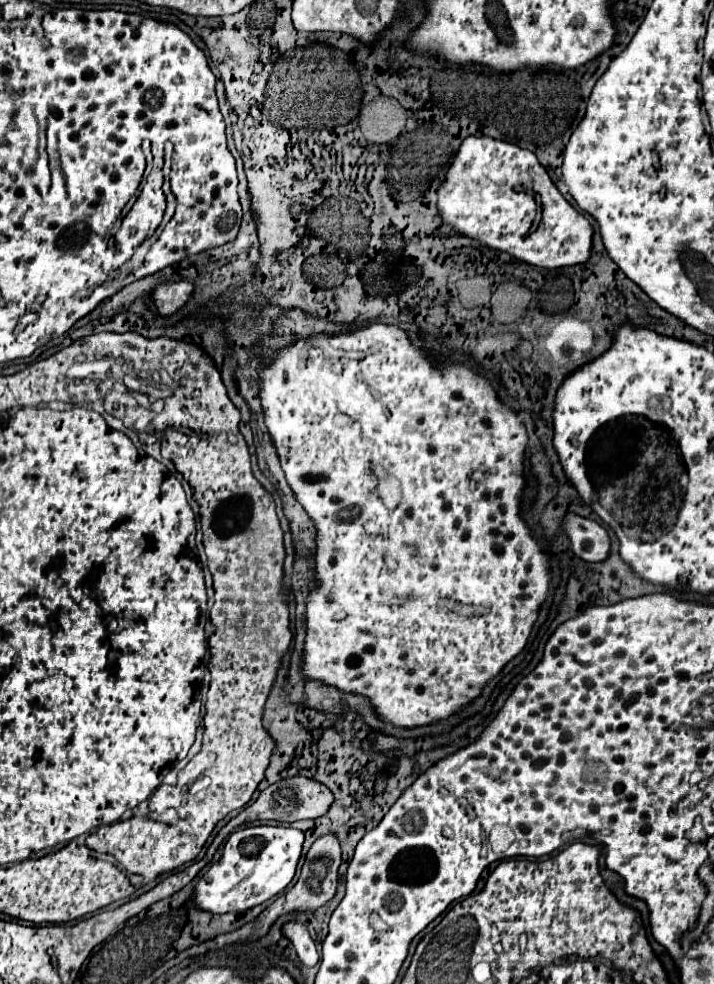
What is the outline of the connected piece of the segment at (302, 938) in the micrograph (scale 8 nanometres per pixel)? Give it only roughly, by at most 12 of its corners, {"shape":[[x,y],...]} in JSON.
{"shape":[[284,923],[284,937],[294,945],[300,963],[314,967],[320,955],[306,925]]}

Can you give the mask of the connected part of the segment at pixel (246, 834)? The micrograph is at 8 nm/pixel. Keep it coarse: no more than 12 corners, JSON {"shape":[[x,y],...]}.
{"shape":[[302,831],[230,833],[190,903],[222,915],[276,897],[296,873]]}

